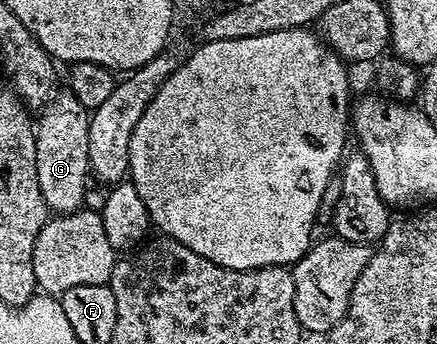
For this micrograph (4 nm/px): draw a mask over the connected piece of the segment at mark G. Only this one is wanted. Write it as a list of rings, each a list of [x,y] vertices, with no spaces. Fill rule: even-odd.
[[[69,89],[57,91],[41,109],[35,123],[36,172],[40,194],[44,194],[47,209],[54,214],[77,212],[86,196],[86,178],[90,176],[88,162],[89,111]]]

